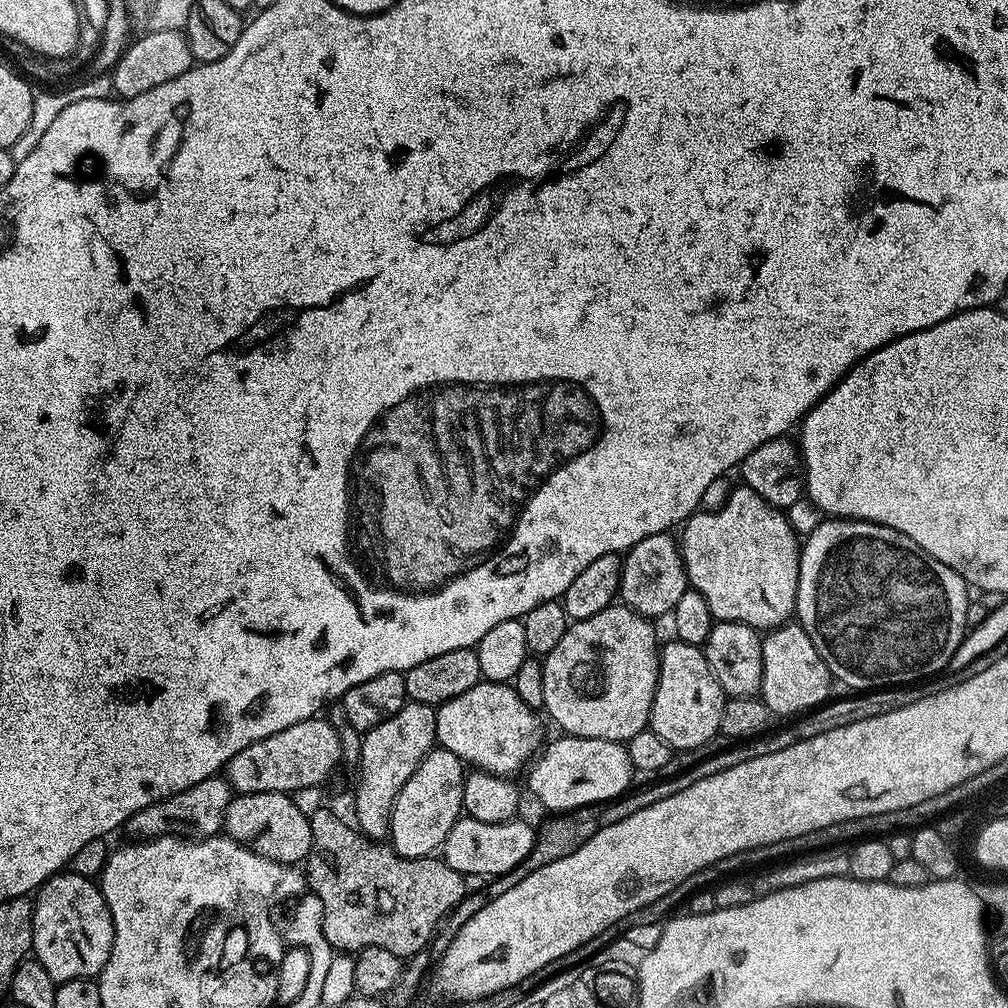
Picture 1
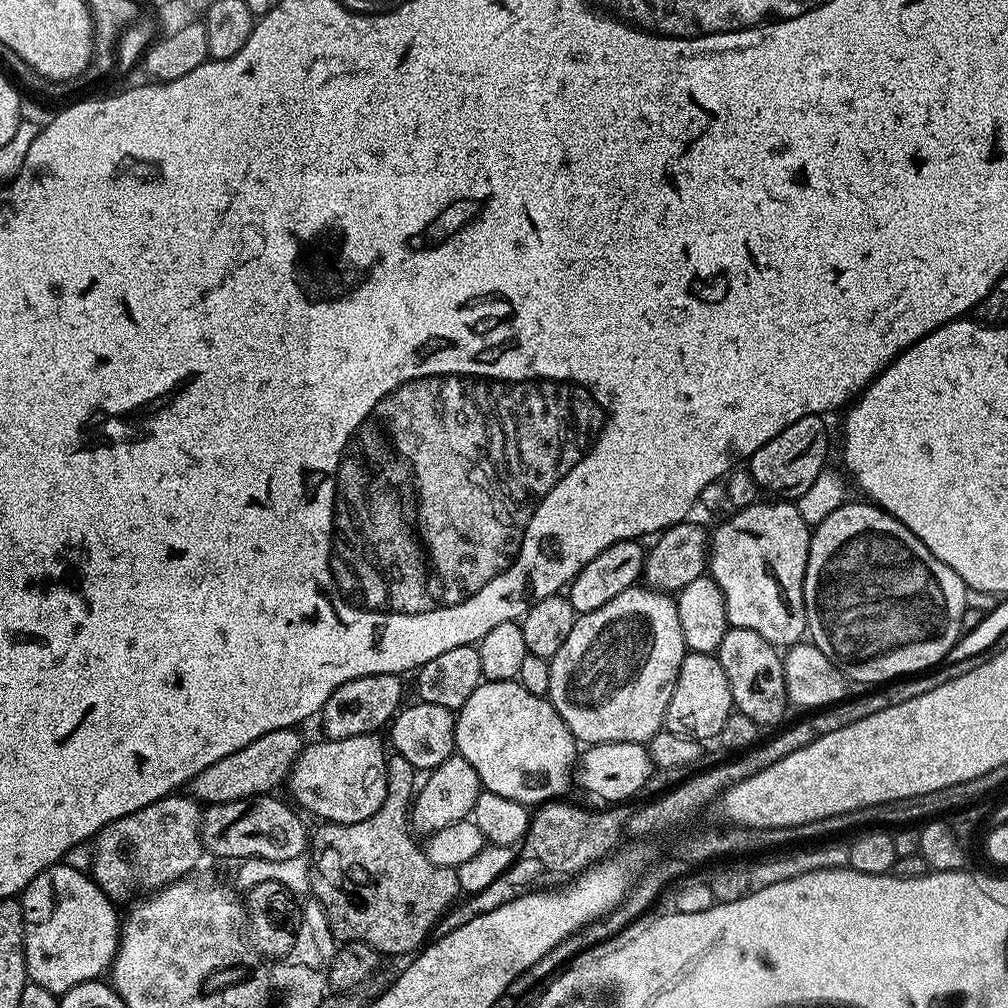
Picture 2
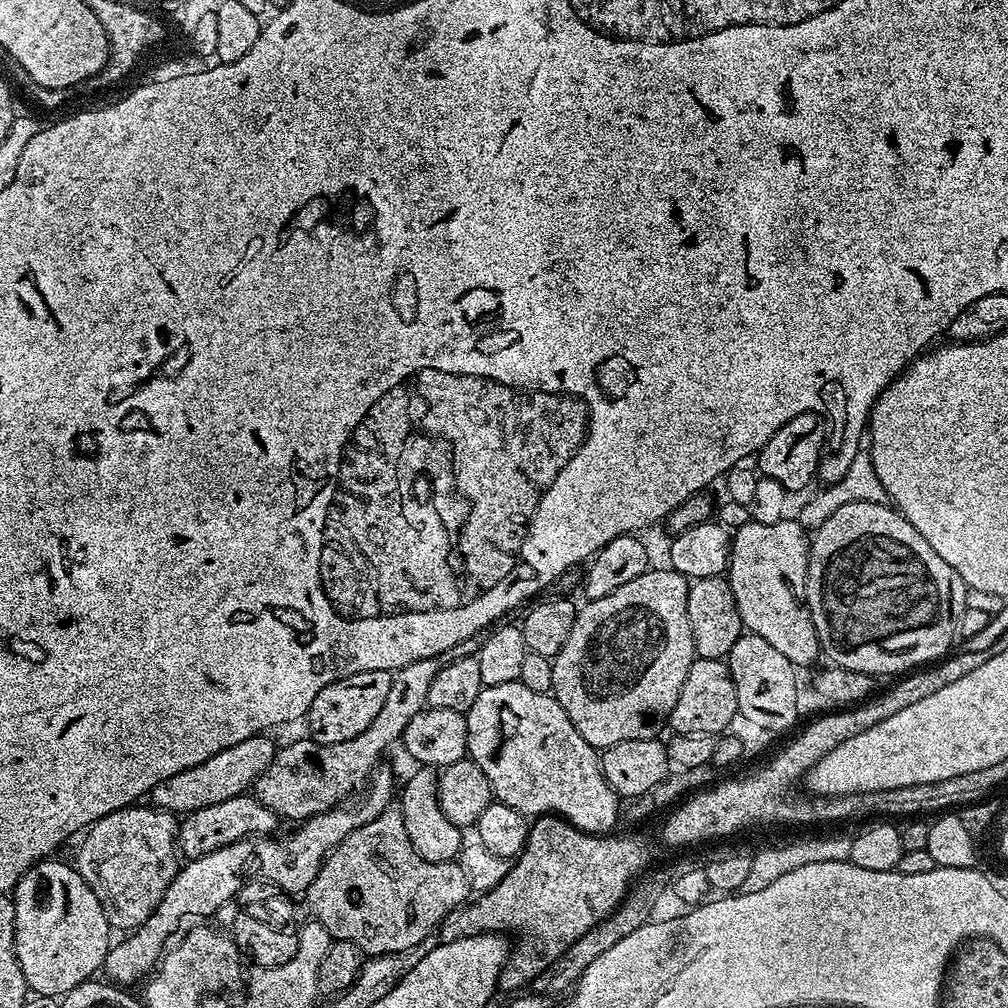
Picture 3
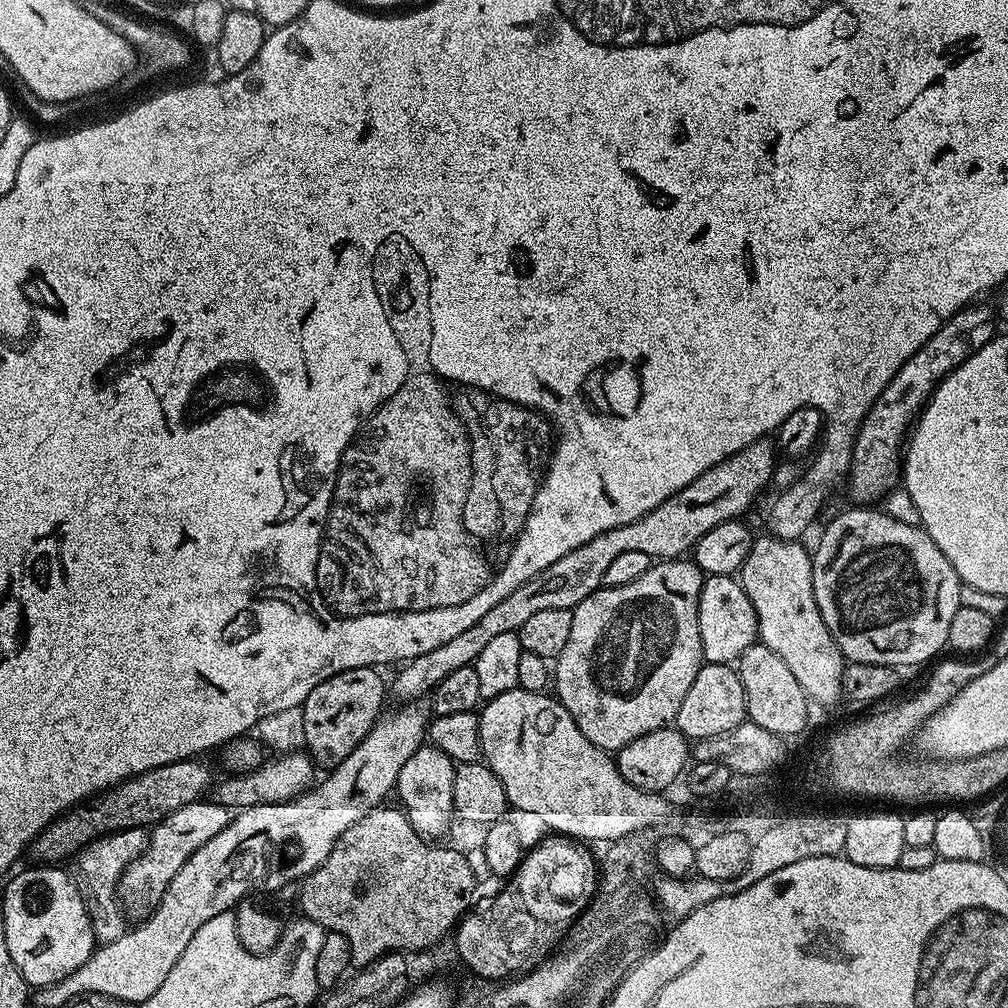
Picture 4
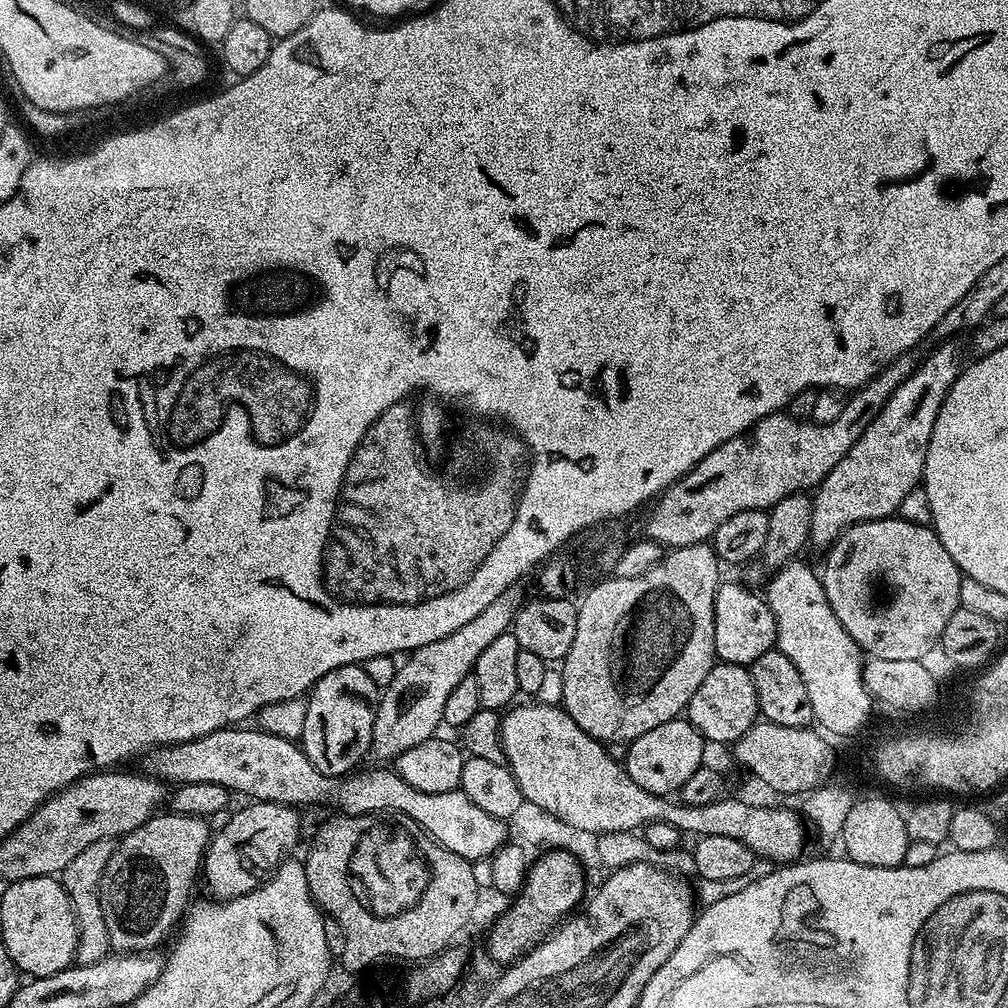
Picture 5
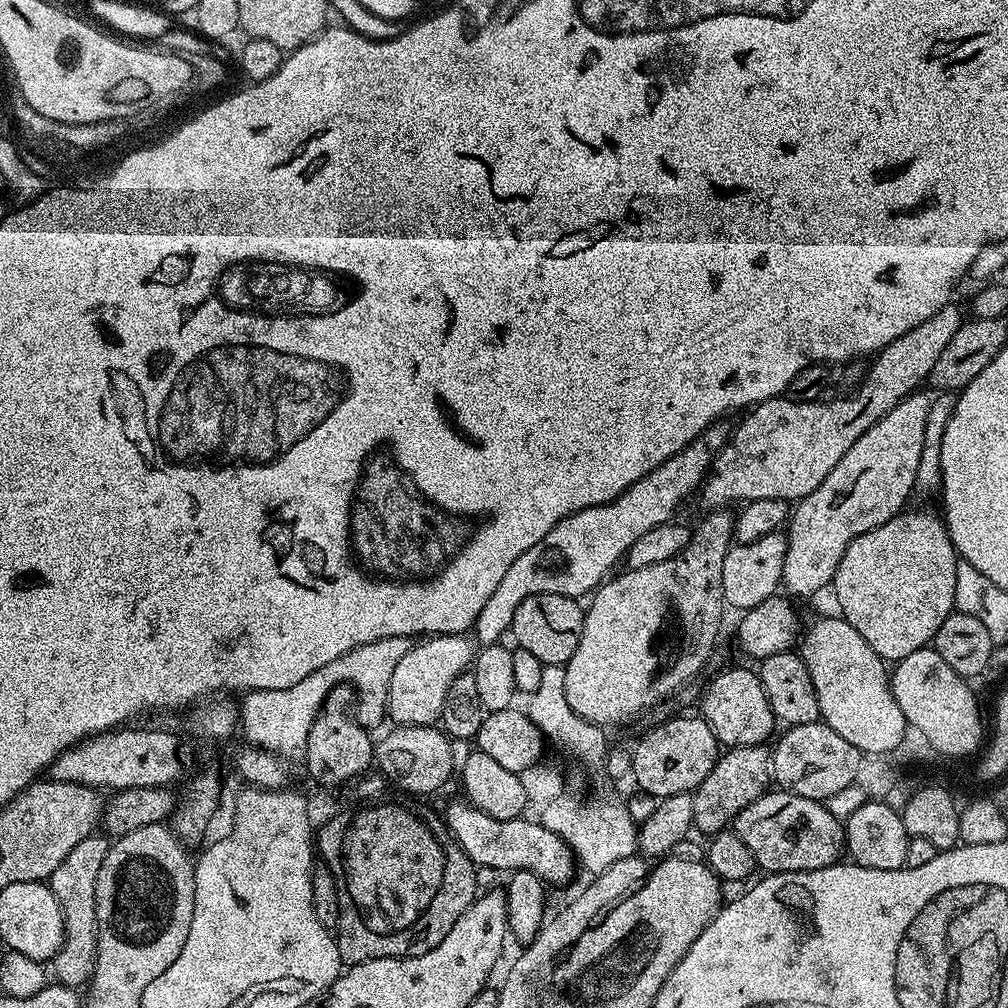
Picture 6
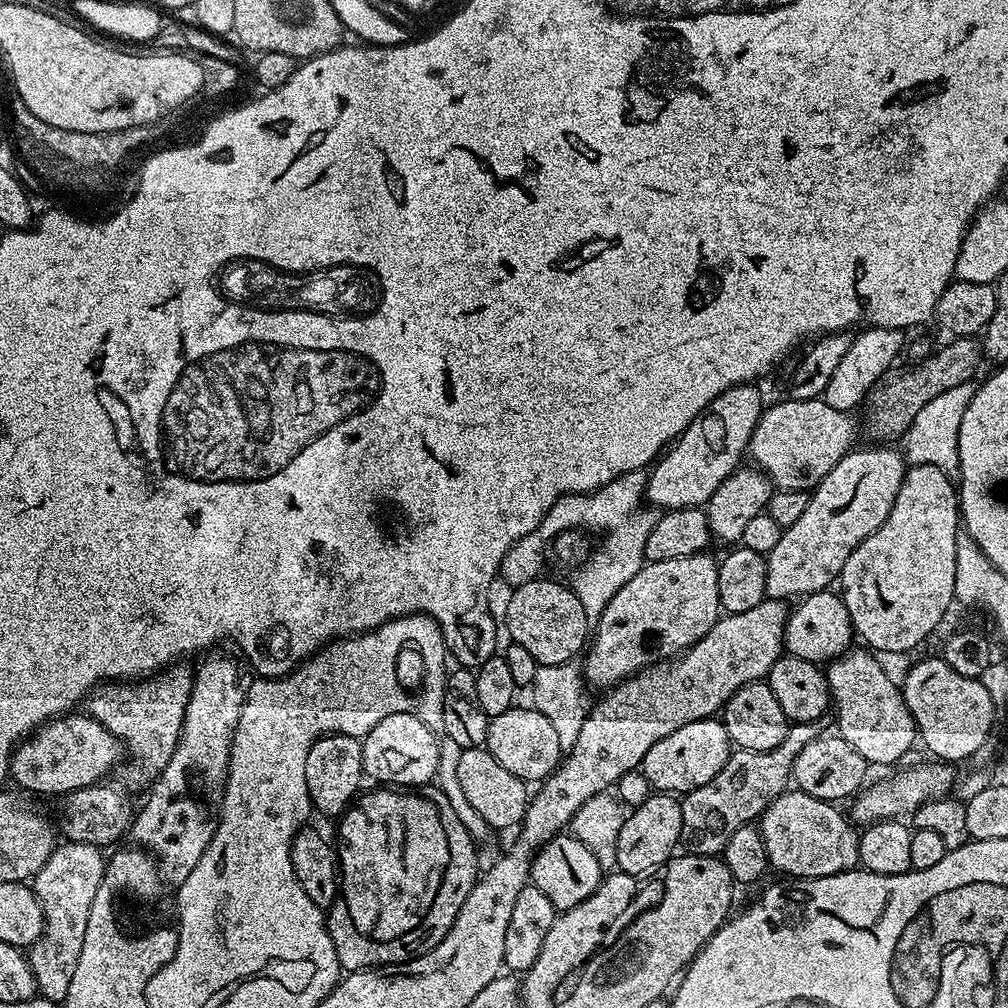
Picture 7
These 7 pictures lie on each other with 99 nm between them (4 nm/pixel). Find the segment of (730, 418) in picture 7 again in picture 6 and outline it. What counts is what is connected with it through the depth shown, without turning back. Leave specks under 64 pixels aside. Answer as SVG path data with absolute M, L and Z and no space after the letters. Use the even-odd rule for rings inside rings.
M717 422L707 428L701 439L687 444L681 452L662 462L662 466L631 484L617 500L562 518L562 522L558 522L554 530L550 530L550 534L542 538L542 542L519 556L514 566L506 570L506 578L498 582L498 590L490 594L486 606L482 606L478 614L474 625L477 645L497 643L503 637L500 635L503 632L505 635L511 629L514 610L518 610L522 601L534 594L549 592L584 598L584 595L587 597L595 593L613 571L611 568L627 557L628 548L634 546L634 542L638 542L642 534L654 530L654 526L669 523L673 519L672 511L683 500L688 500L691 496L693 499L694 493L703 485L708 469L712 467L713 450L723 448L730 435L729 429L724 429L724 426ZM707 443L712 447L711 450Z

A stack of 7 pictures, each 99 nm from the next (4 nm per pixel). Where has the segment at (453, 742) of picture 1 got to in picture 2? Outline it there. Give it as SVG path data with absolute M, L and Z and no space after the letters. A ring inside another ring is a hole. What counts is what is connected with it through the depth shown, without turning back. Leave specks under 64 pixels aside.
M484 680L466 698L466 702L455 713L456 752L474 766L483 791L502 794L525 806L539 806L565 795L564 791L574 780L574 765L578 760L578 741L566 722L558 714L551 700L530 694L519 680Z

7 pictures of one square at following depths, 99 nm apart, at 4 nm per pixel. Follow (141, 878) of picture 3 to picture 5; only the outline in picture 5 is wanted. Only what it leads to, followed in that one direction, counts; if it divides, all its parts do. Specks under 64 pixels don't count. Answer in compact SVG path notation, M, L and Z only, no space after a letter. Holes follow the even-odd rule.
M115 839L94 842L94 846L86 846L86 850L82 850L82 854L78 854L78 858L74 858L74 862L70 862L70 866L66 866L62 873L62 883L74 910L76 929L80 931L80 940L76 943L76 960L80 964L102 962L102 958L113 951L110 934L106 930L104 907L100 901L100 883L116 846Z

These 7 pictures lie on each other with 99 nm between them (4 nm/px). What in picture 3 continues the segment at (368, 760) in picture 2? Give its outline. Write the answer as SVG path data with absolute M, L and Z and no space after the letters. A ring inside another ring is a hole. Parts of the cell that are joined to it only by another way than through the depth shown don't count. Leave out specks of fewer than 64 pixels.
M431 656L418 662L410 662L410 666L402 666L392 673L390 691L386 694L386 702L382 702L382 710L378 710L378 718L362 734L354 738L346 738L346 742L320 744L317 740L303 738L293 744L277 747L276 756L266 770L257 778L254 795L262 806L266 806L278 818L284 816L288 820L303 822L311 816L328 812L331 808L343 805L344 800L355 788L363 789L366 781L381 763L380 755L399 741L406 730L406 722L414 718L425 708L430 694L430 682L434 682L434 674L438 674L441 657Z

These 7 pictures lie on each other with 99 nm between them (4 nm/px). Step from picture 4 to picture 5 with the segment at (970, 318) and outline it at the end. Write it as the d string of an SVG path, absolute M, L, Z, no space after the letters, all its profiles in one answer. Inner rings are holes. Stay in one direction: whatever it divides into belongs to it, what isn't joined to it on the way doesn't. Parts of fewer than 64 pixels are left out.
M952 338L945 339L943 342L940 342L940 345L938 345L937 348L921 362L921 364L919 361L919 363L913 367L910 375L908 375L908 377L905 378L898 387L896 387L894 394L890 394L890 398L886 402L886 406L882 406L882 410L875 418L872 419L870 426L866 426L866 430L862 430L862 434L858 438L858 442L854 442L854 446L850 446L850 450L846 454L846 458L842 458L842 462L838 462L838 466L834 466L834 470L830 470L830 474L826 474L824 481L822 481L815 489L814 495L811 497L812 517L810 518L808 525L806 525L809 541L811 541L813 545L816 543L821 550L827 550L832 547L833 542L841 536L844 529L847 528L849 524L861 524L867 520L887 520L895 517L897 513L899 513L896 511L903 506L904 499L906 499L907 496L915 490L915 488L917 491L918 485L921 483L924 474L926 450L930 446L930 434L934 430L936 415L942 406L942 402L946 398L946 394L950 390L950 386L957 380L962 371L962 363L960 364L960 348L955 344L956 342L957 341Z

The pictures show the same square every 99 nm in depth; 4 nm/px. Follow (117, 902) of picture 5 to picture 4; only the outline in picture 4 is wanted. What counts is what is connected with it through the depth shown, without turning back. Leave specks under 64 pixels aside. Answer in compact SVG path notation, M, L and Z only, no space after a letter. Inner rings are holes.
M201 798L159 820L148 835L146 850L132 859L130 866L126 866L116 888L125 917L132 922L147 920L158 906L162 894L166 894L166 888L170 886L174 874L182 870L182 866L192 857L194 850L198 850L198 846L206 846L206 842L210 842L214 834L226 830L232 818L233 813L226 806L213 804L208 798Z

